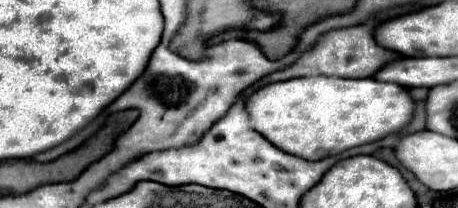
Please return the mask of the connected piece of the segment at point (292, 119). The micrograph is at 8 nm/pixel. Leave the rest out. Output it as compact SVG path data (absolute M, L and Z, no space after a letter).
M308 76L308 78L292 78L286 82L270 82L246 98L246 114L250 118L250 126L264 134L268 142L286 154L304 158L304 160L322 160L326 156L340 154L342 150L362 146L374 140L380 140L392 132L398 132L412 120L414 100L408 90L402 86L392 86L388 82L376 82L374 78L362 80L346 80L334 76Z

